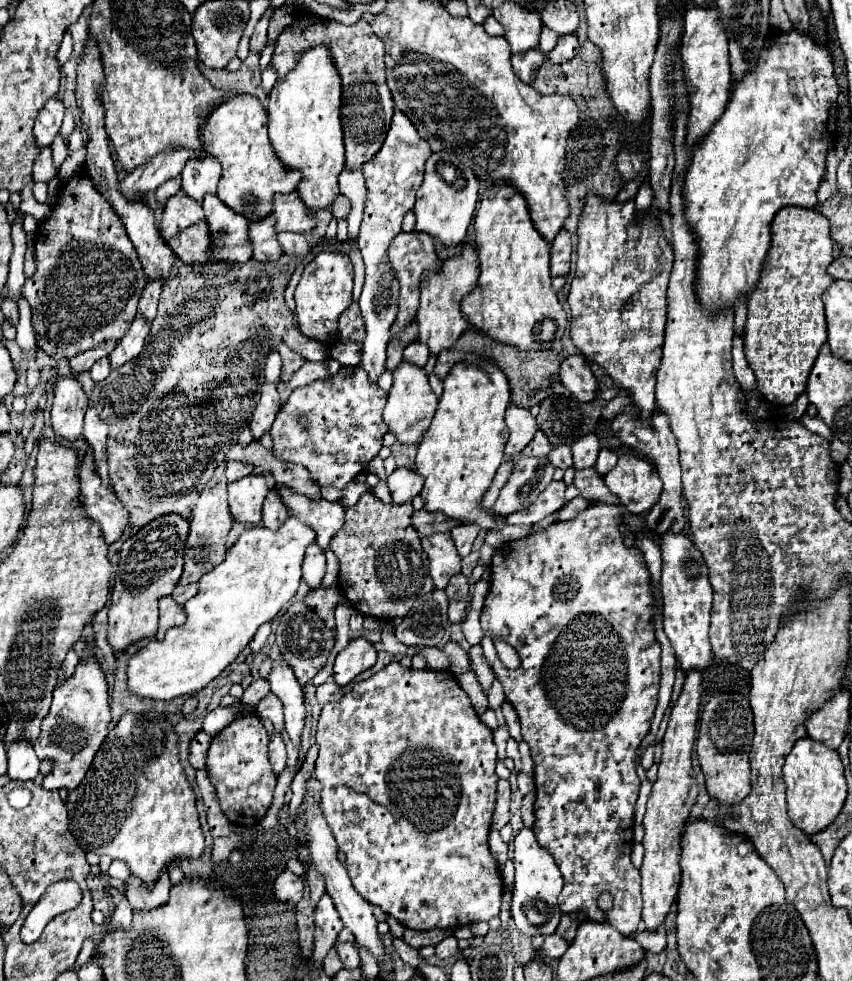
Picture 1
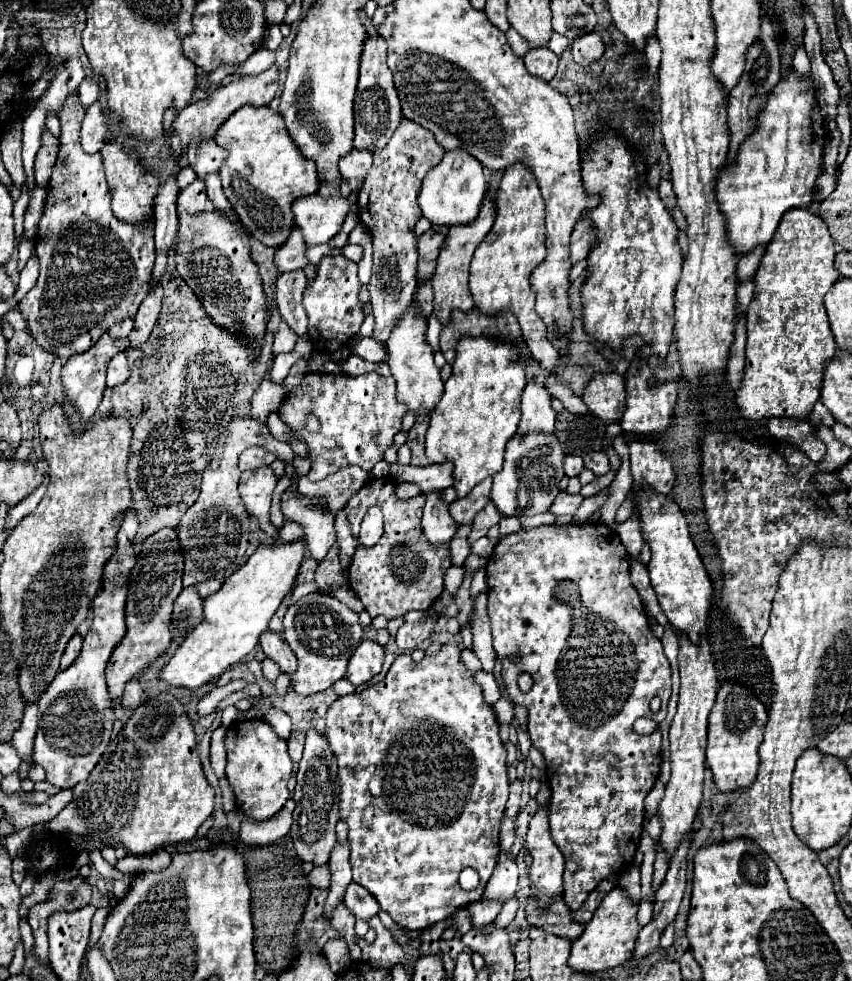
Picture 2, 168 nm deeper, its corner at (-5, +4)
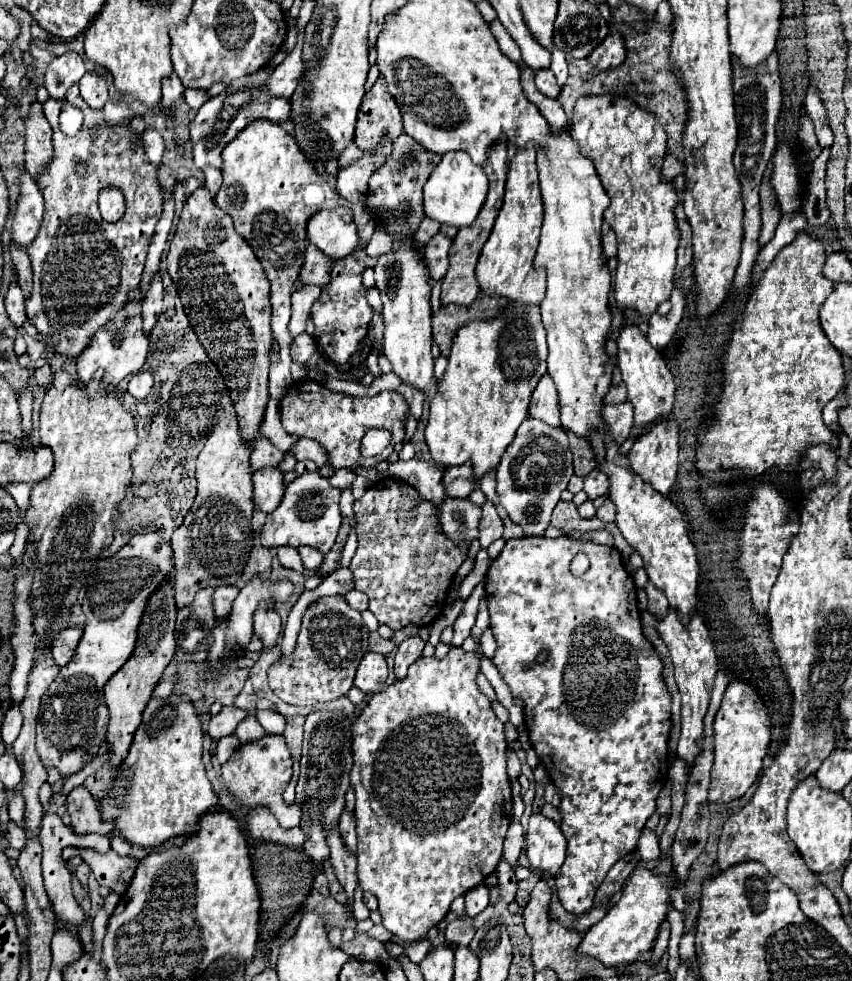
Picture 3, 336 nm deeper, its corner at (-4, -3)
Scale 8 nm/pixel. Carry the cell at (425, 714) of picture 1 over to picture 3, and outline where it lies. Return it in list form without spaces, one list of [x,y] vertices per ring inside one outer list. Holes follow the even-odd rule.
[[[450,647],[448,655],[442,659],[436,657],[422,657],[416,663],[410,665],[404,679],[396,679],[390,683],[384,691],[374,693],[366,707],[360,711],[360,715],[354,717],[350,725],[352,733],[352,771],[350,771],[350,785],[356,793],[356,833],[358,833],[358,885],[364,891],[370,891],[376,895],[380,903],[382,923],[384,927],[396,935],[402,943],[416,943],[426,937],[426,933],[436,927],[448,913],[450,903],[458,895],[466,895],[476,885],[484,883],[488,875],[494,873],[500,857],[502,857],[502,841],[506,837],[508,825],[510,825],[510,811],[512,811],[512,791],[510,791],[510,779],[506,773],[506,741],[504,741],[504,723],[494,715],[490,707],[490,699],[480,693],[474,677],[480,669],[480,663],[474,655],[464,653],[460,647]]]

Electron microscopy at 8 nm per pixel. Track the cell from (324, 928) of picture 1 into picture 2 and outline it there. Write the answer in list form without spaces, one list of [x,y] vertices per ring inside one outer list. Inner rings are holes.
[[[337,842],[333,846],[331,858],[329,858],[329,868],[331,868],[331,888],[329,888],[329,898],[325,904],[327,918],[331,910],[337,906],[337,902],[343,898],[347,886],[351,884],[351,864],[349,864],[349,842]]]

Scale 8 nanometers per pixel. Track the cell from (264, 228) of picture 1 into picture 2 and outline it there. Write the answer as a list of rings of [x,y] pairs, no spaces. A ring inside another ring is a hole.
[[[293,228],[293,234],[289,236],[289,242],[285,242],[285,246],[281,246],[281,250],[275,250],[275,258],[277,258],[277,266],[281,272],[293,272],[293,270],[303,270],[309,260],[305,258],[305,238],[301,234],[299,228]]]

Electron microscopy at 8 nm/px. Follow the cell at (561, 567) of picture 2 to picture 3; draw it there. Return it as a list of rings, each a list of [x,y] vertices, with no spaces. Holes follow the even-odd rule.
[[[560,535],[556,539],[548,537],[522,537],[522,539],[508,539],[502,553],[492,561],[488,573],[486,573],[486,599],[488,599],[488,609],[490,609],[490,629],[496,637],[498,649],[492,659],[492,663],[498,667],[504,683],[510,687],[512,697],[518,697],[524,701],[524,723],[530,735],[530,743],[534,751],[538,753],[540,763],[546,767],[552,783],[558,787],[562,793],[560,799],[560,817],[562,817],[562,833],[568,839],[568,849],[566,849],[566,861],[556,875],[556,891],[560,897],[560,903],[564,903],[564,909],[574,915],[582,915],[592,907],[592,899],[596,889],[600,887],[602,879],[610,871],[610,867],[632,853],[638,845],[638,837],[642,833],[642,827],[646,819],[656,811],[656,797],[666,783],[666,769],[668,769],[668,735],[670,735],[670,693],[666,689],[664,677],[662,677],[662,659],[656,653],[656,649],[650,645],[650,641],[642,635],[642,625],[640,625],[640,611],[638,611],[638,601],[636,601],[636,587],[632,577],[628,575],[620,551],[616,547],[600,545],[594,541],[576,541],[568,535]],[[576,553],[588,555],[592,561],[590,569],[574,577],[570,573],[570,563]],[[546,651],[548,659],[544,663],[538,663],[538,655]]]

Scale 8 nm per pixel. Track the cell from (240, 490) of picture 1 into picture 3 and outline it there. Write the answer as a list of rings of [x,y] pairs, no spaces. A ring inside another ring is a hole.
[[[260,469],[260,471],[254,471],[252,481],[254,481],[254,491],[252,491],[254,509],[262,513],[272,513],[284,495],[282,471],[280,469]]]

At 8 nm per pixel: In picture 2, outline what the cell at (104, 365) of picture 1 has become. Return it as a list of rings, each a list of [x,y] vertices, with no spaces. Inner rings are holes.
[[[117,354],[117,358],[113,358],[113,362],[109,362],[109,370],[107,370],[107,386],[109,386],[109,388],[119,386],[119,384],[123,384],[125,380],[129,380],[129,376],[131,376],[131,372],[129,372],[125,354]]]

